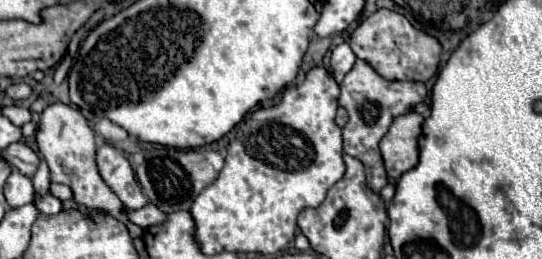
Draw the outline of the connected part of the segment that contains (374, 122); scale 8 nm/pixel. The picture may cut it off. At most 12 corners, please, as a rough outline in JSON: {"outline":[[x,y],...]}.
{"outline":[[360,59],[340,83],[344,153],[368,185],[388,183],[380,139],[426,97],[424,83],[386,81]]}

